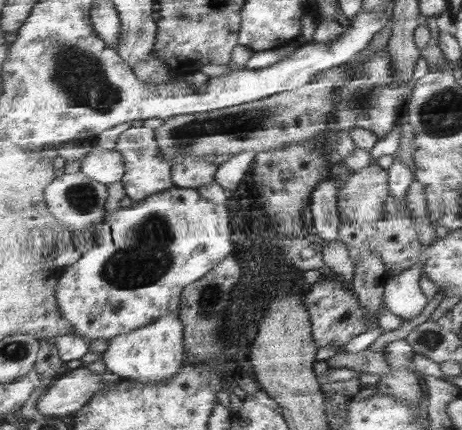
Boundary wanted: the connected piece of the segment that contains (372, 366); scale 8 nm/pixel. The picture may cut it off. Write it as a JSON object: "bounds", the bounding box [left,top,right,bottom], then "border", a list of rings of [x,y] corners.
{"bounds":[326,350,393,376],"border":[[[362,350],[360,353],[335,354],[326,360],[331,369],[355,369],[364,373],[374,373],[378,376],[386,376],[393,371],[392,366],[385,358],[384,352]]]}

